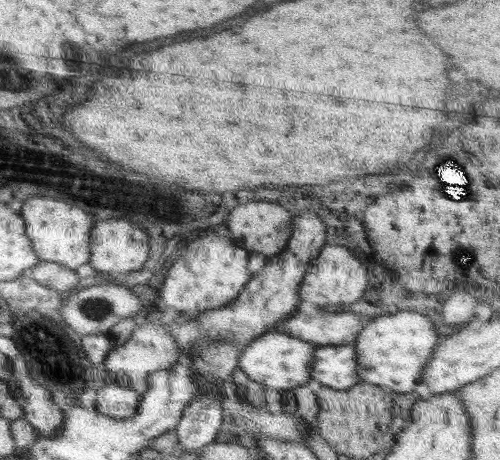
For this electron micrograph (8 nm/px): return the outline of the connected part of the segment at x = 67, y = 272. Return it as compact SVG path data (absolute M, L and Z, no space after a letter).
M41 261L30 269L30 276L49 289L65 291L75 290L79 275L67 266L57 262Z

